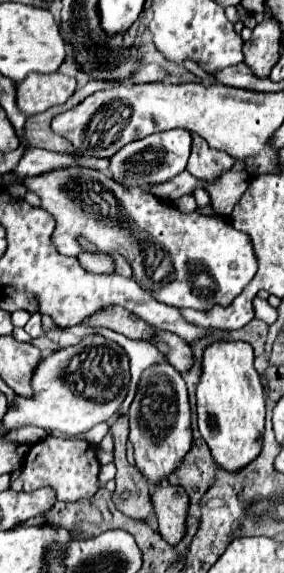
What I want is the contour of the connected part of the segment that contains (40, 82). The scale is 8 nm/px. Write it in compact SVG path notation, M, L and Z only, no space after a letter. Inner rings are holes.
M29 73L17 85L17 107L25 115L37 115L53 105L63 105L75 93L77 81L73 77L51 73Z

